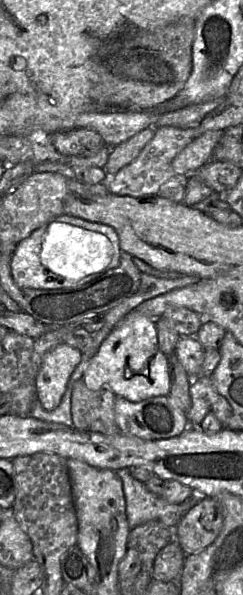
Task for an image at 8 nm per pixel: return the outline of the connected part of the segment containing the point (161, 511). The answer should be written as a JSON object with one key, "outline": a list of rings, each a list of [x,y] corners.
{"outline":[[[129,468],[112,471],[122,481],[128,526],[131,530],[152,520],[174,529],[183,514],[202,498],[202,495],[194,493],[182,503],[171,504],[150,492],[143,482],[131,475]]]}

